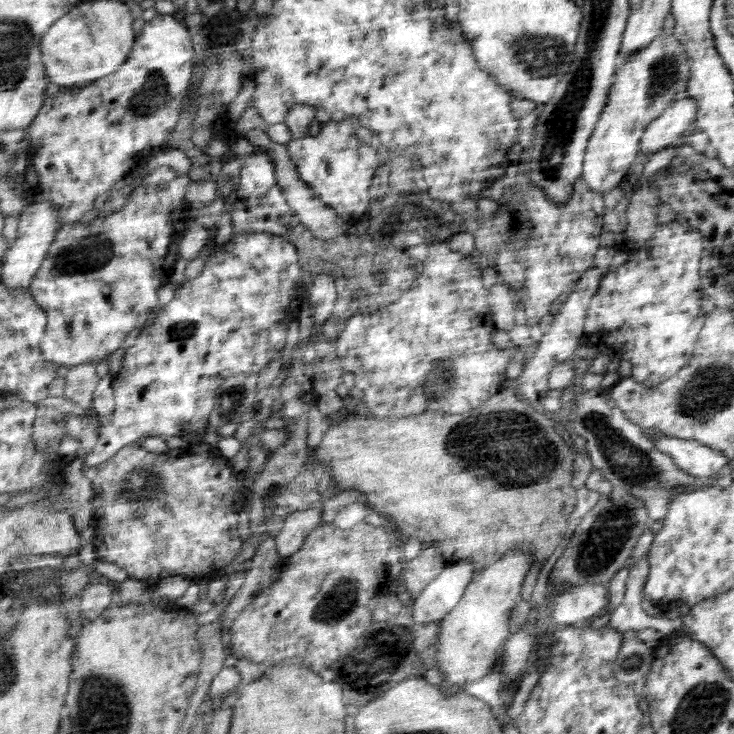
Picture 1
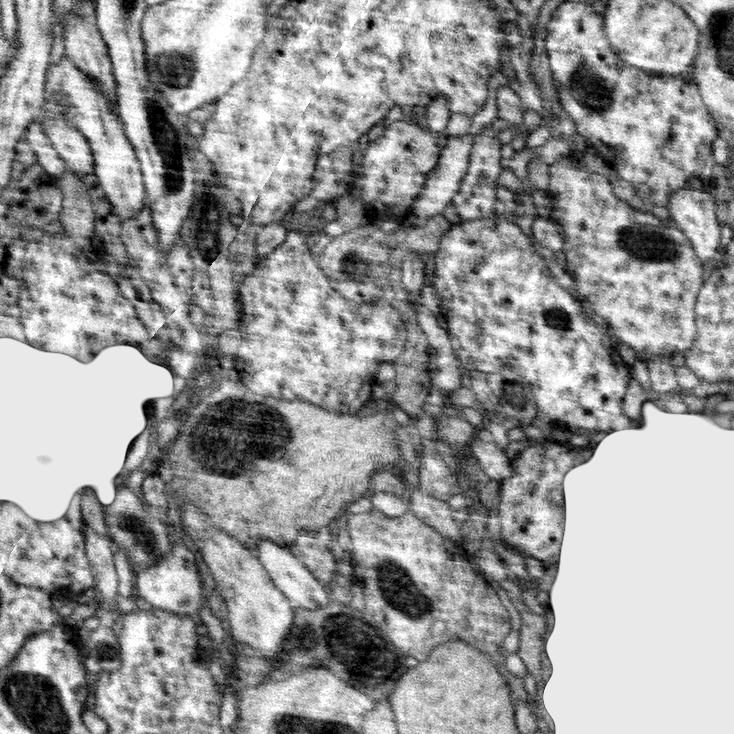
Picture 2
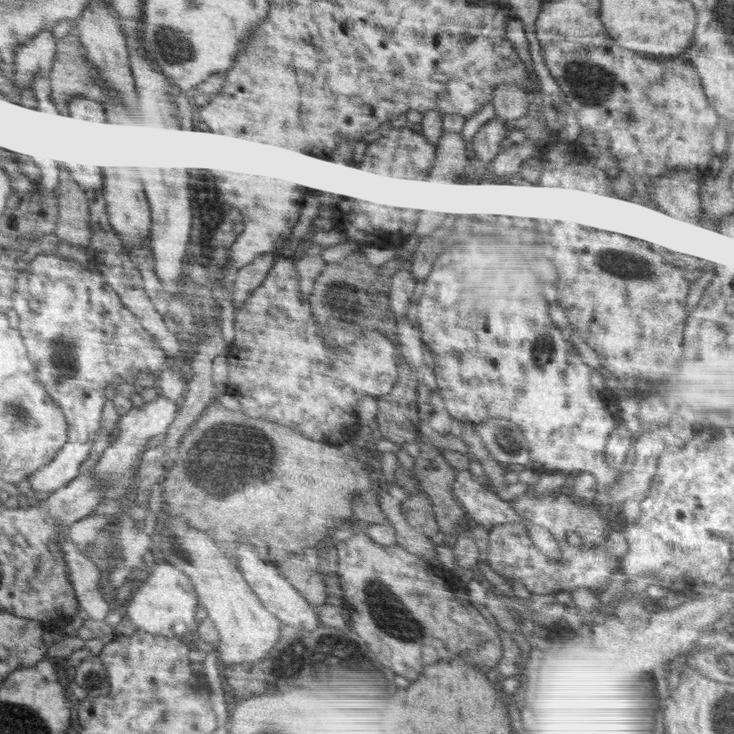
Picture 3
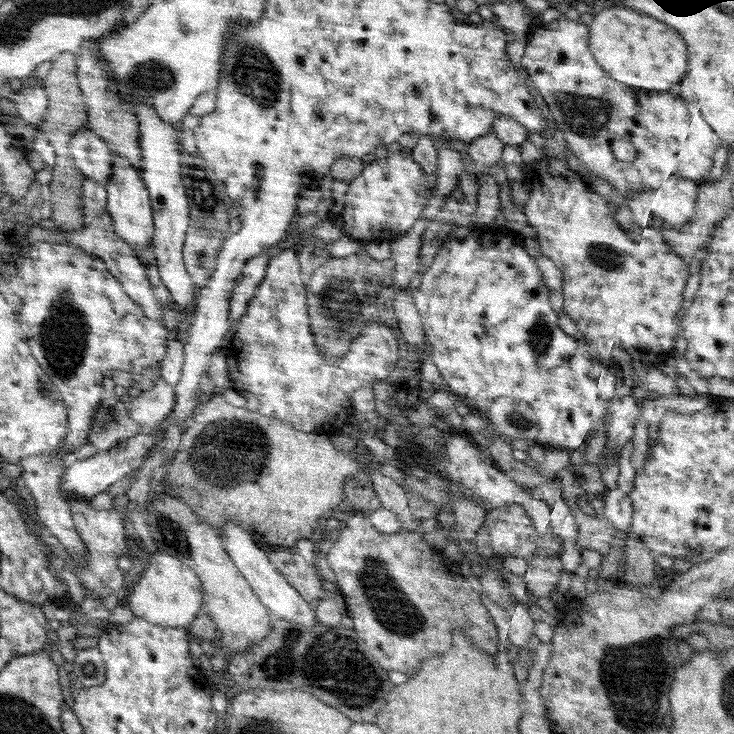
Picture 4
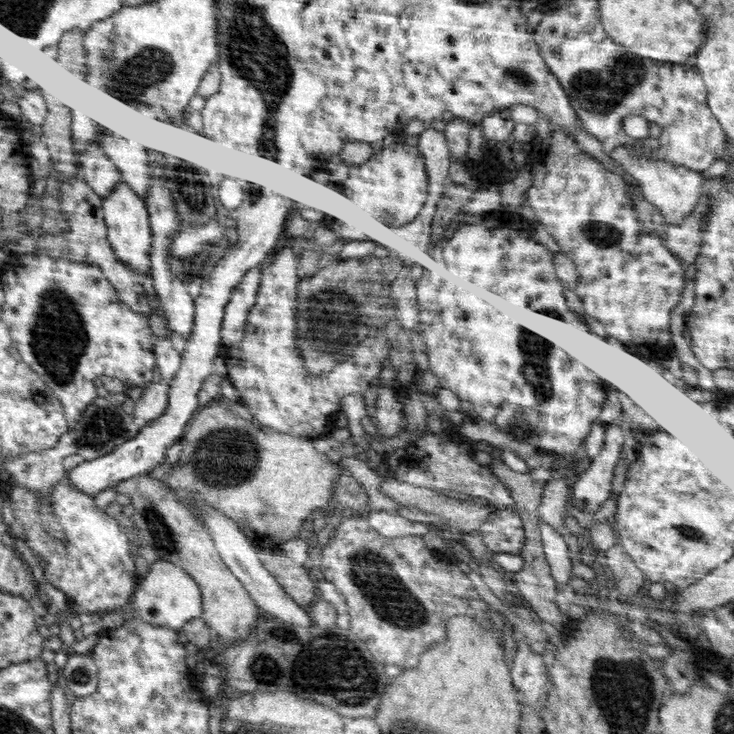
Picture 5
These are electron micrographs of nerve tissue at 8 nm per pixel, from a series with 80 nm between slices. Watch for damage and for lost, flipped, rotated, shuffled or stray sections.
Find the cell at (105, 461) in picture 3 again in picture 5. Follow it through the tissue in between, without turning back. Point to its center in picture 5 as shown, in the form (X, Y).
(155, 401)

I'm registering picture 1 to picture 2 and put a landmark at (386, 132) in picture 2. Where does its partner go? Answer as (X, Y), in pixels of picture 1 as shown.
(353, 142)

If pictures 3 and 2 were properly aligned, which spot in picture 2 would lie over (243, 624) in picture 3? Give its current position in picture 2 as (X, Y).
(251, 602)

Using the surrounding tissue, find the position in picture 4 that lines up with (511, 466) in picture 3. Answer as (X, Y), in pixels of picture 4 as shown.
(513, 441)

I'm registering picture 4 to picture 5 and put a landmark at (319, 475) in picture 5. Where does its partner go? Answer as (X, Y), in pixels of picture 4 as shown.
(323, 470)

